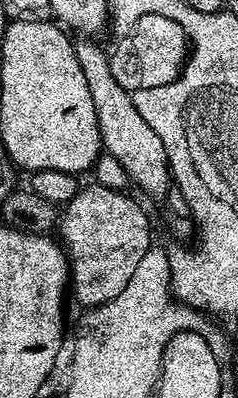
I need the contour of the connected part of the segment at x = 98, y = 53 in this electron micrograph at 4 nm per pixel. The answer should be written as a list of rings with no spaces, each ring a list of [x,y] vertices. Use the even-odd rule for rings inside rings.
[[[95,40],[74,41],[75,56],[79,60],[79,68],[83,68],[83,76],[87,76],[87,88],[91,92],[91,100],[95,100],[95,116],[99,120],[101,144],[104,153],[113,154],[123,168],[127,168],[129,181],[138,186],[145,194],[153,198],[161,198],[174,185],[173,175],[169,172],[167,148],[163,148],[163,140],[139,116],[139,108],[135,108],[132,93],[116,83],[111,76],[109,56],[106,47],[101,47]]]

